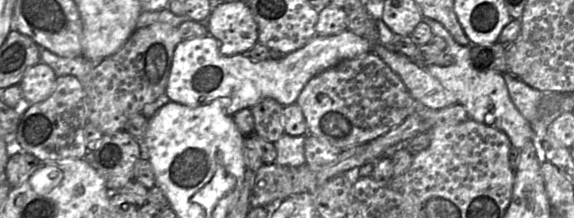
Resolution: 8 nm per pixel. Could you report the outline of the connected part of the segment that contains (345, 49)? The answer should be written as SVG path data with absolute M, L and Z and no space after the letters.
M347 29L330 36L315 35L302 48L282 59L252 61L243 54L220 54L219 43L211 35L183 39L174 50L165 94L170 101L188 107L219 101L224 112L231 117L241 109L250 109L266 98L288 106L296 103L300 92L311 78L342 61L372 52L372 46L367 38Z

